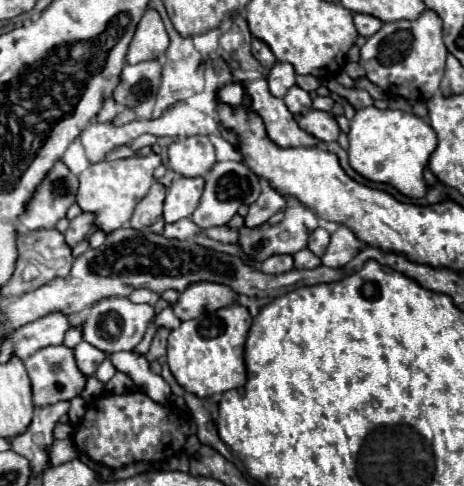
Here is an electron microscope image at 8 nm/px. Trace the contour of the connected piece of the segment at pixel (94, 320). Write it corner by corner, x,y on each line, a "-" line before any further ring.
126,297
102,299
92,307
88,319
84,321
84,341
92,343
94,347
102,349
104,353
130,351
142,341
146,327
153,319
154,307
150,307
150,305
136,305

